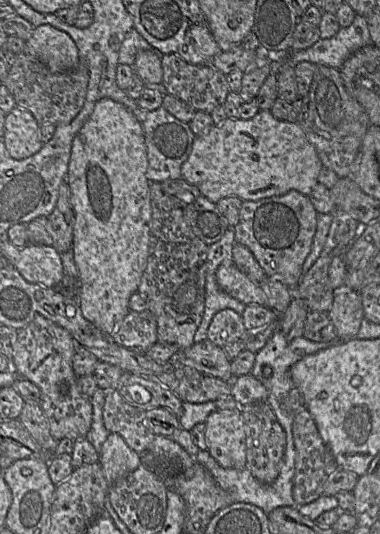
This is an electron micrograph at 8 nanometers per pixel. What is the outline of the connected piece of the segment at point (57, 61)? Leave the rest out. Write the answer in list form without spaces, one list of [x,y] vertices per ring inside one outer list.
[[[49,24],[34,28],[22,52],[36,57],[54,73],[73,71],[79,65],[79,52],[73,39]]]

